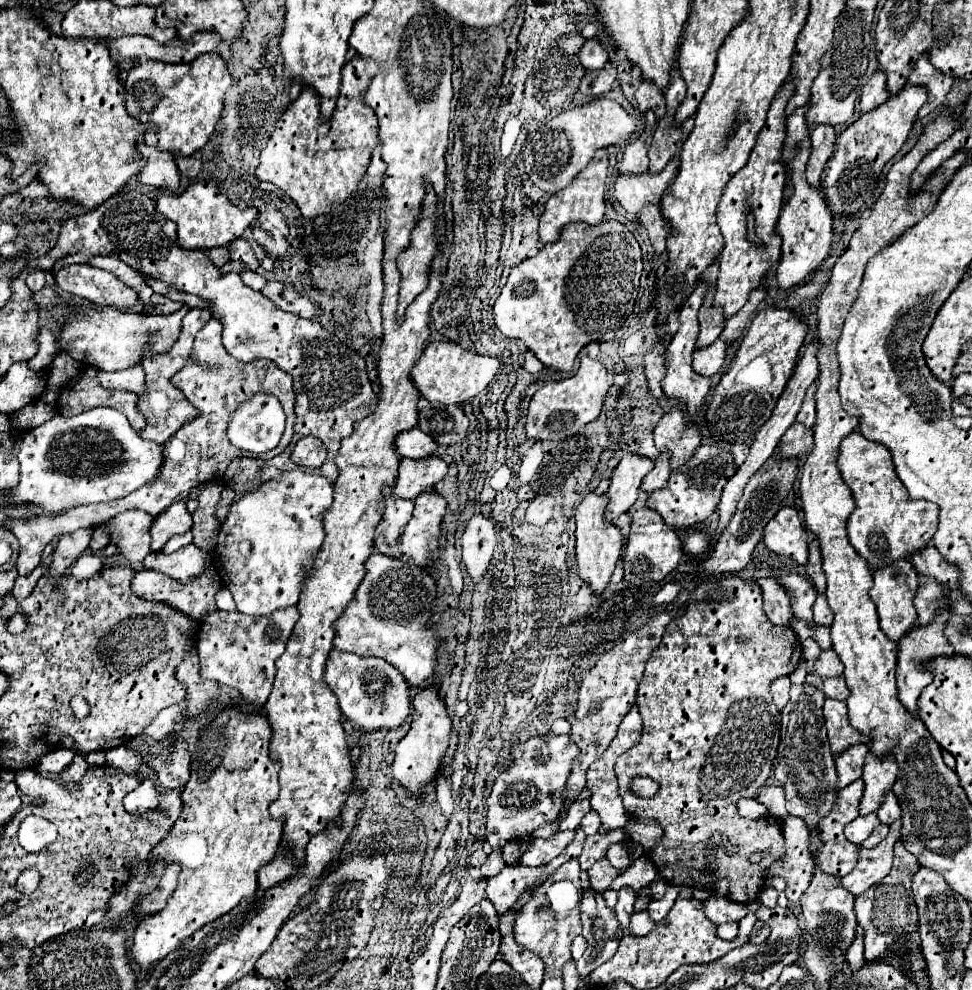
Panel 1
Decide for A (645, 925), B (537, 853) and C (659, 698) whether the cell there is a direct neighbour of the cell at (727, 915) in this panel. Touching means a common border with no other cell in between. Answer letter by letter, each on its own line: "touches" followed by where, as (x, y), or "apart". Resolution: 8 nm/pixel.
A: apart
B: apart
C: touches (735, 901)

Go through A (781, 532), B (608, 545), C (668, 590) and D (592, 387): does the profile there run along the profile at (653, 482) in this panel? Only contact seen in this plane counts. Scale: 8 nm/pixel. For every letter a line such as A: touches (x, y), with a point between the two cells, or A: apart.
A: apart
B: apart
C: apart
D: apart

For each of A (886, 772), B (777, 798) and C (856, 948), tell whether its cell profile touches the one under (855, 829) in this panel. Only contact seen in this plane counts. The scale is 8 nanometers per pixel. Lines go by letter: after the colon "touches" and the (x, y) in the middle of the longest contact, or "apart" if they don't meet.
A: touches (867, 813)
B: apart
C: apart

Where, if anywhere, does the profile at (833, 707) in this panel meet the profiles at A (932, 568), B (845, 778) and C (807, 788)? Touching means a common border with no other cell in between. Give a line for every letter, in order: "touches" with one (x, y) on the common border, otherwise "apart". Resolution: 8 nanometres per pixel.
A: apart
B: touches (850, 745)
C: touches (825, 728)

